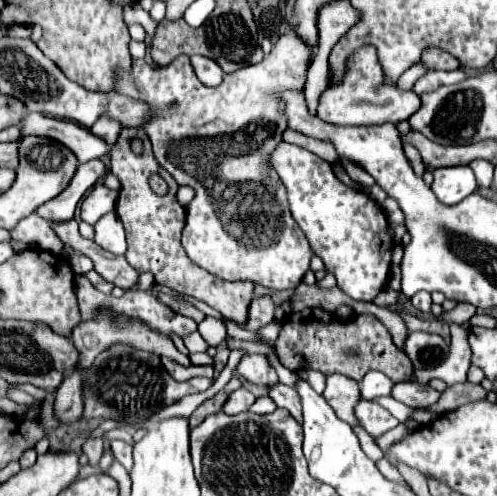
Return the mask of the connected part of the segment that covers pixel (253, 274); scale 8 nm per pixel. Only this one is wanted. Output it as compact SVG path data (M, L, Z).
M290 30L280 36L262 62L226 74L218 88L208 88L196 78L186 54L180 54L164 68L152 68L144 60L132 60L130 70L116 70L114 92L144 100L154 112L142 128L152 142L158 164L172 174L178 186L190 186L196 192L192 204L186 206L188 216L182 232L182 246L200 268L218 278L250 280L272 290L288 290L296 288L310 268L314 252L302 230L294 224L286 202L286 190L270 166L270 152L286 130L286 120L280 114L280 108L276 108L278 100L274 98L274 92L288 88L302 90L310 62L312 54L306 52L306 44Z

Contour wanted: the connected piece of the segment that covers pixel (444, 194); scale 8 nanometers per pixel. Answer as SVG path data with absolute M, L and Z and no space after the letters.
M450 166L436 168L432 192L436 198L448 206L462 202L466 196L476 192L476 176L470 166Z

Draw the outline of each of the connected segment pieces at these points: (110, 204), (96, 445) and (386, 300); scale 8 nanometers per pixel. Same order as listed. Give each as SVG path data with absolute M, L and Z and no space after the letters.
M98 182L82 204L82 212L80 212L82 220L86 224L96 224L104 214L114 210L116 198L118 198L116 190L110 190L102 182Z
M88 438L84 442L82 450L88 457L89 464L97 466L104 452L103 440L101 438Z
M390 287L383 289L374 299L374 303L381 307L387 307L398 301L398 293Z

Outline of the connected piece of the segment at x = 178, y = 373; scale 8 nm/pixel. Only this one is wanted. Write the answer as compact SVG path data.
M162 358L162 366L166 368L166 372L178 380L178 382L184 382L184 380L190 380L194 376L206 376L206 378L214 378L214 368L212 366L180 366L168 358Z

